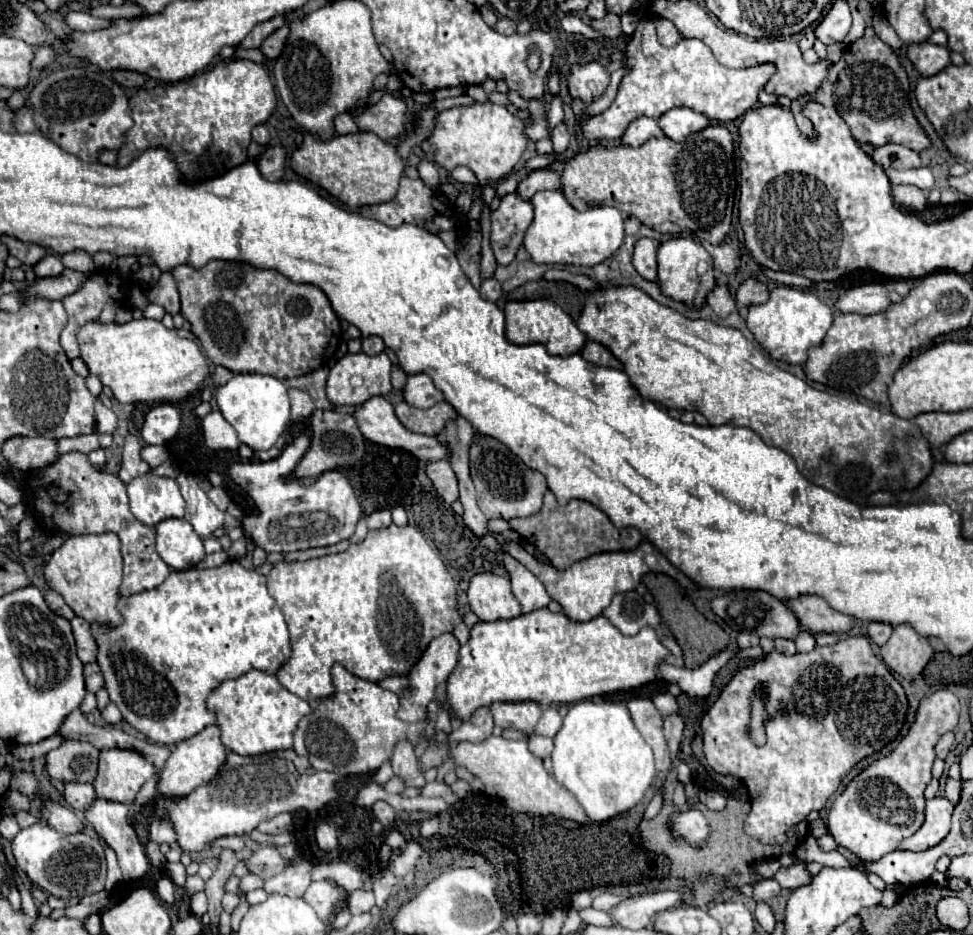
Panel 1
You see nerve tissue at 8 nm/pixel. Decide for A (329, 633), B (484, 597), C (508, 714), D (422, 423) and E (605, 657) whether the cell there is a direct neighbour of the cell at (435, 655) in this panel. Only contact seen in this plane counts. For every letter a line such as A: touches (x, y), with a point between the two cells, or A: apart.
A: touches (426, 649)
B: apart
C: apart
D: apart
E: touches (455, 665)

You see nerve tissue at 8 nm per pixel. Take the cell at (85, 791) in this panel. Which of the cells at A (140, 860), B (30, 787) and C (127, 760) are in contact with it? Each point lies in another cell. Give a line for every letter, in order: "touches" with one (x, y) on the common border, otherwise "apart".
A: touches (89, 807)
B: apart
C: touches (94, 790)

